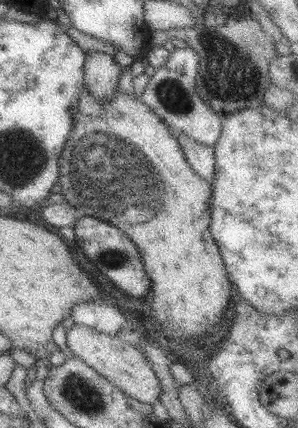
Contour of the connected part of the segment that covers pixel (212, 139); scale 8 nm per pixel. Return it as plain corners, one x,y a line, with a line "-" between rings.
188,46
187,48
176,48
170,54
169,64
155,70
155,74
151,77
149,83
147,83
145,91
139,95
139,98
170,129
173,128
173,130
185,134
191,140
197,140
201,144
205,143
213,147
217,140
219,140
219,136
221,136
225,114
217,113
197,93
195,78
199,70
199,64
199,54
195,50

